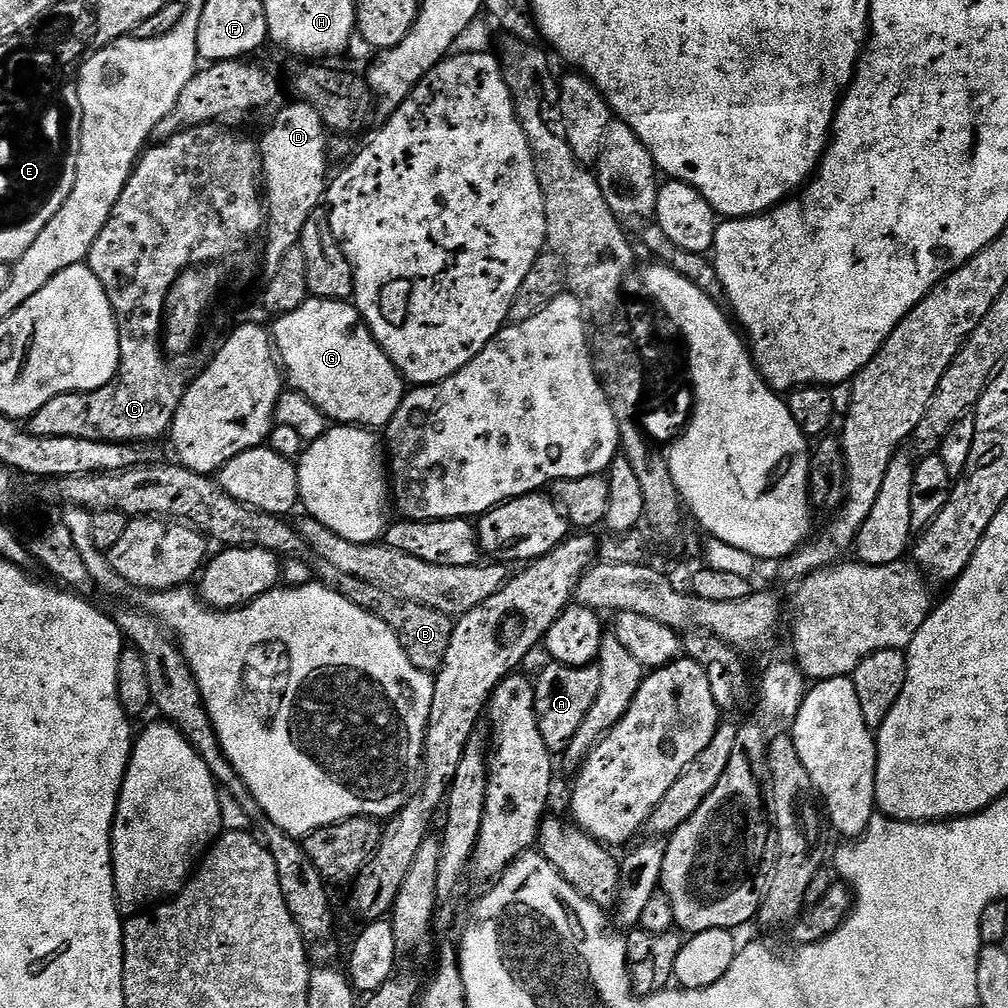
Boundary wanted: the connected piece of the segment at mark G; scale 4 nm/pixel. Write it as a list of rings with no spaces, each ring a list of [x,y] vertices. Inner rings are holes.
[[[309,298],[298,310],[275,317],[270,335],[280,362],[286,384],[293,392],[300,392],[329,421],[340,426],[359,426],[369,430],[384,430],[394,418],[406,395],[406,381],[390,358],[378,346],[374,334],[365,326],[355,303],[346,300],[317,300]]]

